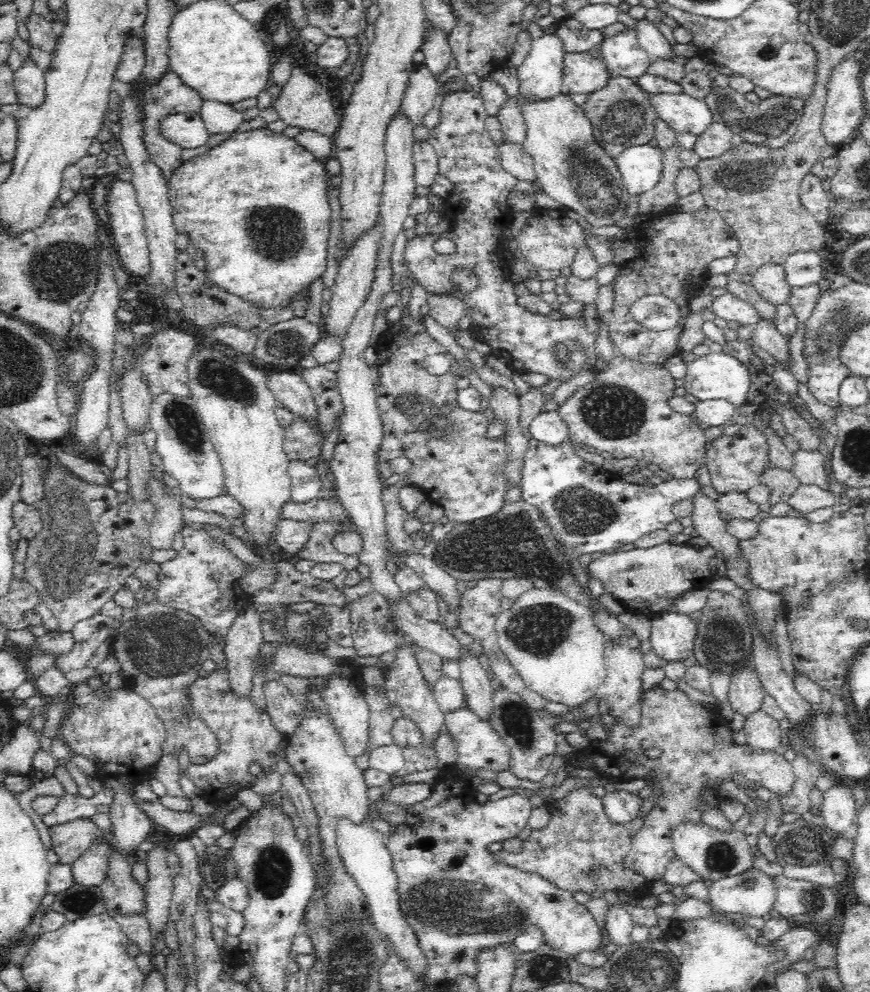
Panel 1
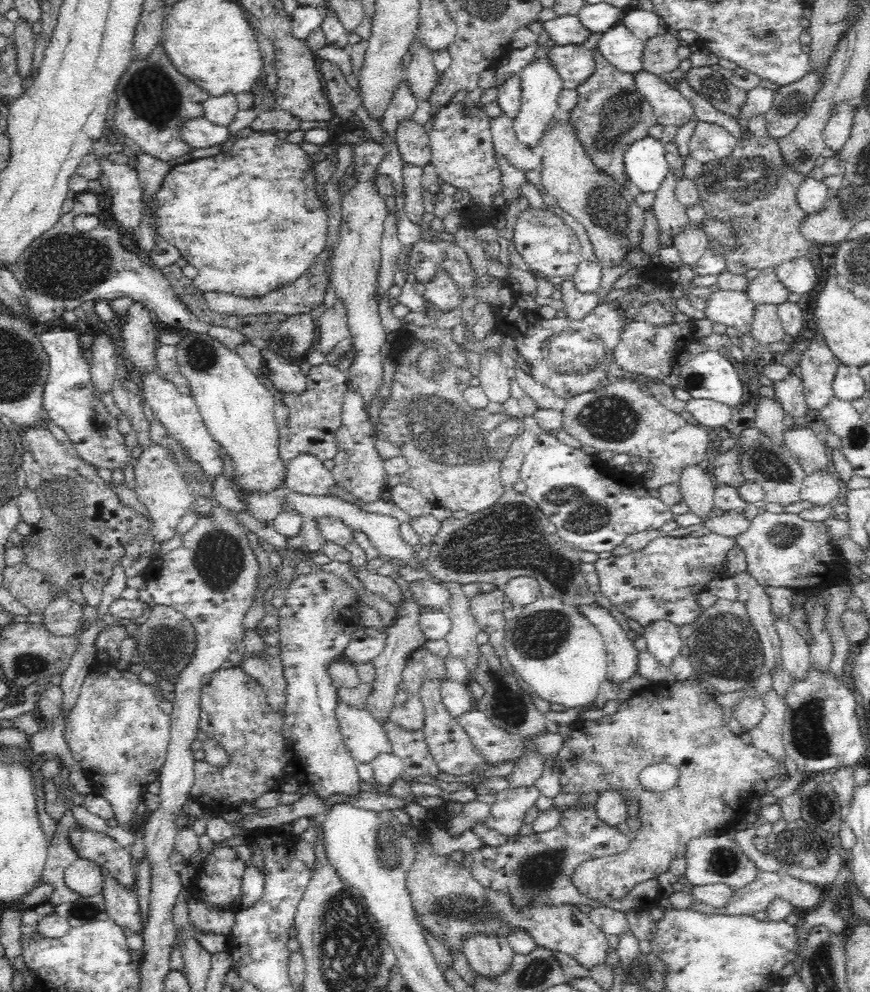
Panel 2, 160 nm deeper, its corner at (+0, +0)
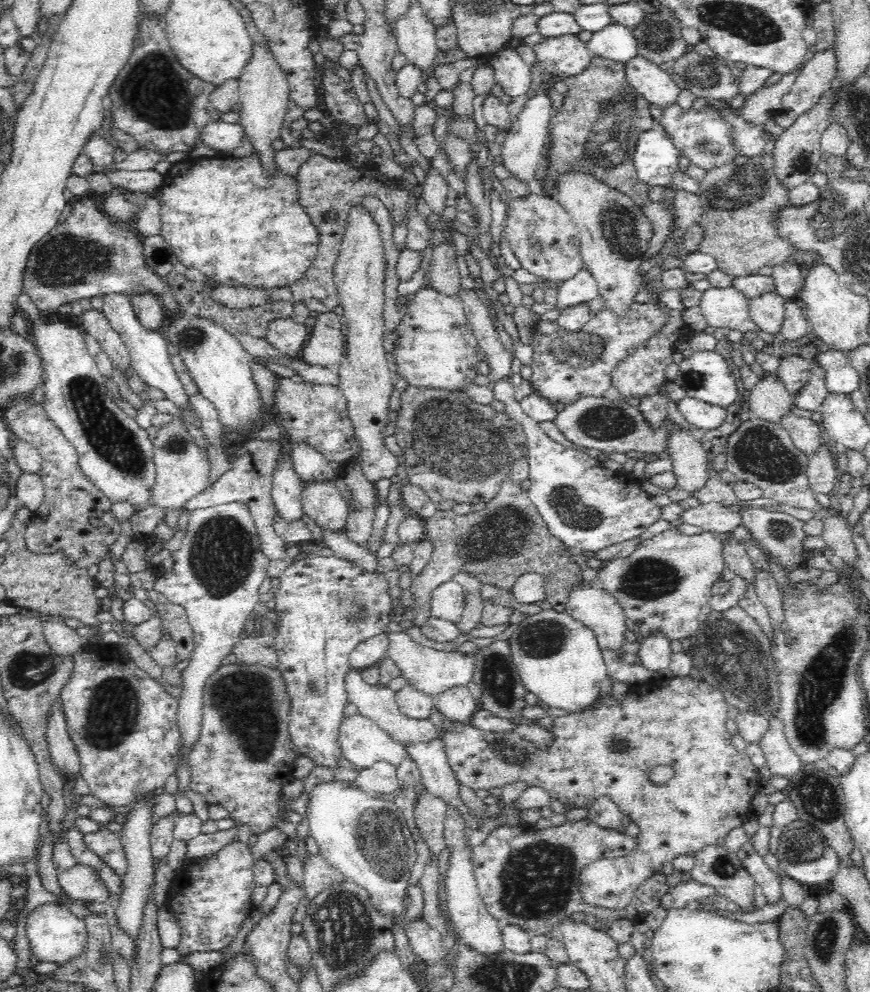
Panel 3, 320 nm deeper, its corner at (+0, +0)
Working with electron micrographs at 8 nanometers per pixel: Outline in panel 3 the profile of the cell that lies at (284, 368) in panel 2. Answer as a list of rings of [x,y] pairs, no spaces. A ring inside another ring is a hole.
[[[291,318],[272,320],[265,336],[267,343],[288,358],[300,358],[308,330]]]

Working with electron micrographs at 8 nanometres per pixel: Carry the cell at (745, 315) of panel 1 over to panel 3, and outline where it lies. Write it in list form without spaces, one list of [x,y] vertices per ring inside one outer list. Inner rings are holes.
[[[711,287],[703,292],[700,311],[708,326],[725,331],[739,330],[742,333],[755,331],[755,322],[749,316],[749,298],[736,288]]]

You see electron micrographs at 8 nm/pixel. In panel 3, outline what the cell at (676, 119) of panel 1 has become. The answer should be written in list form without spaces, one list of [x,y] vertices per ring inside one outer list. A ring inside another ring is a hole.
[[[639,54],[625,68],[628,84],[649,104],[661,111],[678,105],[681,90],[665,67],[658,67]]]

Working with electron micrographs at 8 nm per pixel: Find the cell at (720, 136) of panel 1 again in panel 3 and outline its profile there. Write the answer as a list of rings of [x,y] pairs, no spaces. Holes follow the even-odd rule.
[[[679,105],[662,111],[658,127],[674,143],[679,152],[706,171],[734,162],[739,153],[733,143],[731,128],[710,108],[696,112],[693,108],[684,110]]]

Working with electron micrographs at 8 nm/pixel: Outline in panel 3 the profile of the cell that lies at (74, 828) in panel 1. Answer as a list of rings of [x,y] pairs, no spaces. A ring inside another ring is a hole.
[[[99,829],[84,834],[84,844],[92,853],[99,856],[116,874],[123,876],[127,871],[127,862],[119,832]]]

